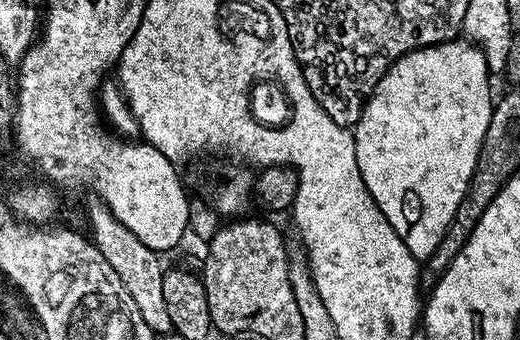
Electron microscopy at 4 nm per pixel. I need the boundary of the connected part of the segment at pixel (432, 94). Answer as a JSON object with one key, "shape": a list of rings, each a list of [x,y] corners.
{"shape":[[[468,38],[407,52],[388,67],[354,126],[362,182],[366,182],[366,190],[370,190],[386,222],[394,226],[394,234],[406,242],[406,250],[421,262],[438,250],[438,242],[442,242],[474,174],[478,150],[494,107],[488,78],[490,71],[483,50]]]}

